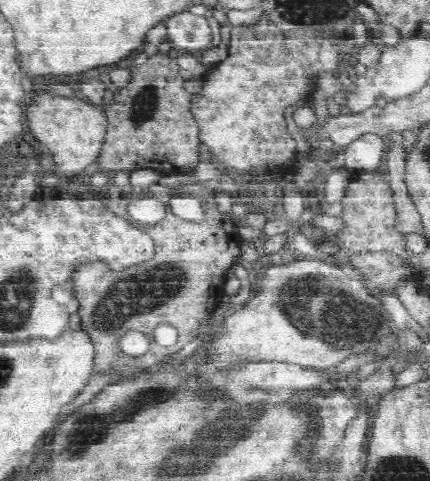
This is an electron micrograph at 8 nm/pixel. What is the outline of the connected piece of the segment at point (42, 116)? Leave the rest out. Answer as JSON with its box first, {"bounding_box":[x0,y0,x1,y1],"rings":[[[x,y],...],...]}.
{"bounding_box":[26,92,108,182],"rings":[[[50,92],[30,99],[26,106],[27,133],[38,139],[46,153],[52,155],[54,174],[64,182],[75,179],[90,163],[98,160],[104,147],[108,124],[103,108]]]}

